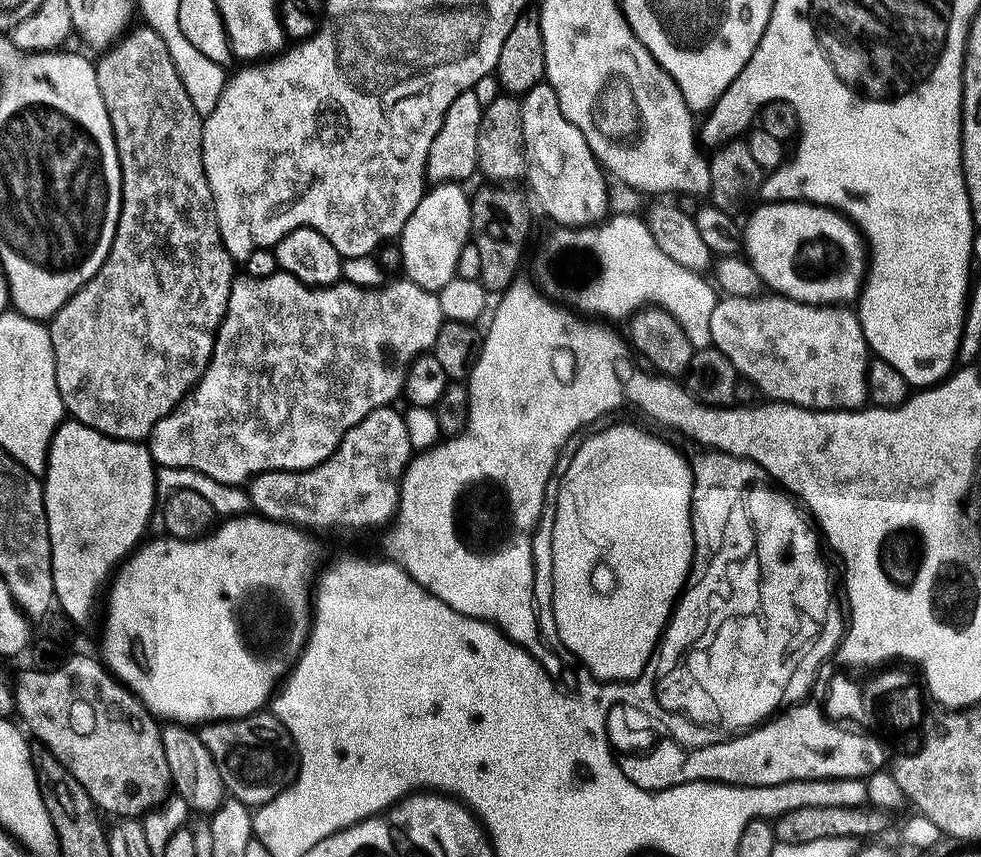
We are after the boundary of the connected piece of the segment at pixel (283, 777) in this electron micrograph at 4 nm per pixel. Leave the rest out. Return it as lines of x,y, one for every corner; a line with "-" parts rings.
257,714
245,720
221,720
207,725
201,732
204,733
199,734
198,740
213,755
231,799
242,802
248,809
266,807
293,783
296,743
275,714

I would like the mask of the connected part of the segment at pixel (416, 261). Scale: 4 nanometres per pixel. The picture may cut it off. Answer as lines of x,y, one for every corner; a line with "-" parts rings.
459,184
433,187
398,237
400,256
404,259
403,275
427,292
439,294
451,280
457,279
462,250
472,240
472,202
464,190

